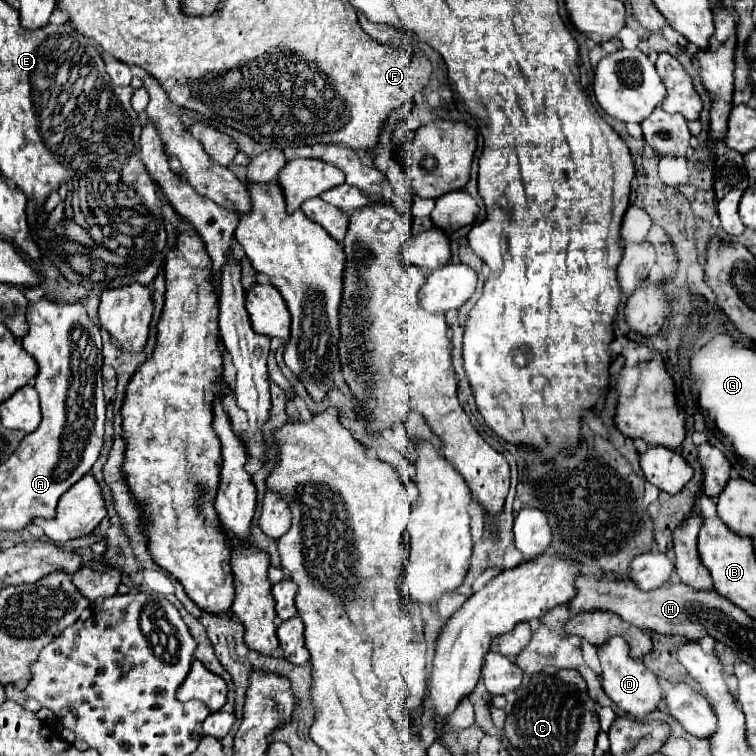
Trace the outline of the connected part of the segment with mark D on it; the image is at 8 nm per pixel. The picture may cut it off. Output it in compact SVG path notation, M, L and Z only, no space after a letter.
M614 637L606 645L602 645L598 649L598 657L600 657L600 663L602 663L604 691L618 707L622 707L628 715L632 715L636 719L644 719L652 711L660 709L662 687L658 683L658 677L642 661L634 661L628 655L628 645L622 637Z

